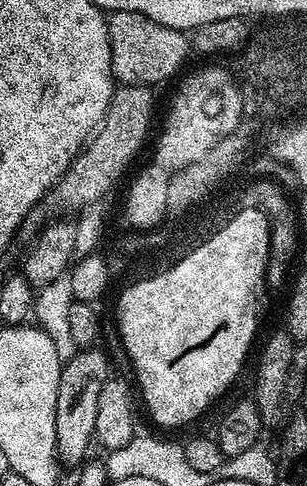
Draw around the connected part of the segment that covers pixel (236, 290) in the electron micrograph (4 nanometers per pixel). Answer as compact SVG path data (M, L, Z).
M252 211L240 214L220 237L198 249L185 264L164 277L137 279L117 301L121 341L133 360L145 405L161 425L185 425L195 420L236 379L257 333L257 300L261 289L266 288L265 268L269 262L269 224Z

